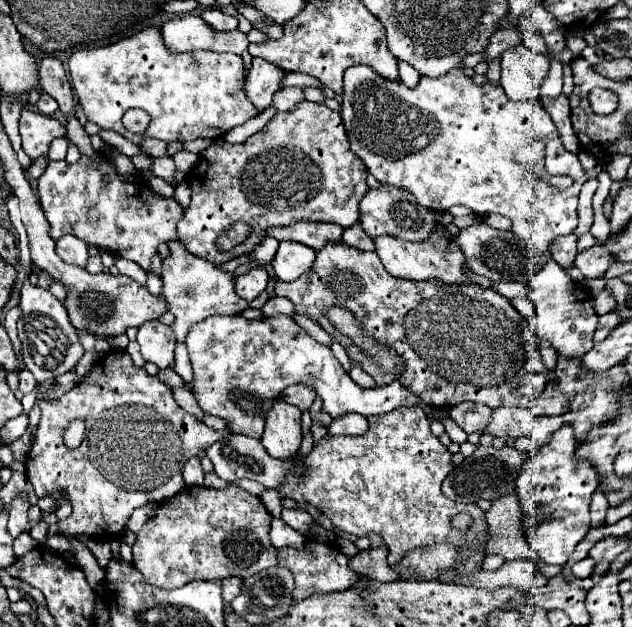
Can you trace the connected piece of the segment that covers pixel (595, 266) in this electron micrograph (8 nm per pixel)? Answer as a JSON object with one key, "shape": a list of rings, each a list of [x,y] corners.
{"shape":[[[595,244],[593,248],[587,248],[577,254],[575,266],[585,274],[585,278],[603,278],[611,260],[611,252],[607,252],[603,244]]]}

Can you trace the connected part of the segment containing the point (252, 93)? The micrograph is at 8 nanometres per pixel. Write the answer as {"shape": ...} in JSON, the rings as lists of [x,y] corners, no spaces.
{"shape":[[[253,58],[251,70],[245,82],[245,92],[259,112],[271,104],[273,94],[281,88],[283,76],[285,72],[279,66],[269,64],[263,58]]]}

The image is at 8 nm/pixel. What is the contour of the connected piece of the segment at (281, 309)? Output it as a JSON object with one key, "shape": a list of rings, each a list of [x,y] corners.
{"shape":[[[273,296],[273,298],[269,298],[269,300],[261,306],[261,312],[263,312],[265,316],[277,316],[277,314],[293,316],[293,314],[295,314],[295,308],[293,308],[291,300],[287,300],[287,298],[279,298],[279,296]]]}

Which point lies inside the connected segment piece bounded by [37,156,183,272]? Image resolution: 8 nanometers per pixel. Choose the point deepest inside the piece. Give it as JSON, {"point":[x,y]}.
{"point":[130,221]}

